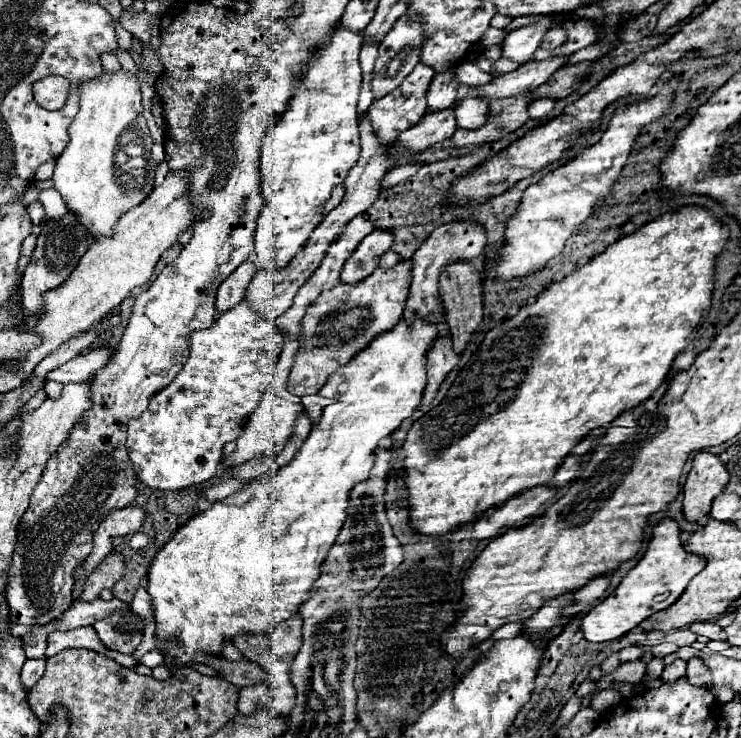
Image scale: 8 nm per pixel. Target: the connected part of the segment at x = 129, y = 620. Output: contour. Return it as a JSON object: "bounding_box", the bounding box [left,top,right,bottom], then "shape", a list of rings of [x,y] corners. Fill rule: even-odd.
{"bounding_box":[93,610,143,654],"shape":[[[133,610],[113,612],[111,616],[97,620],[93,628],[107,648],[123,654],[133,654],[143,640],[143,624]]]}

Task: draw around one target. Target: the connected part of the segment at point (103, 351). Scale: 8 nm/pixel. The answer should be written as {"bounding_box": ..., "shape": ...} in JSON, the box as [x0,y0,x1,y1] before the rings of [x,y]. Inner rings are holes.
{"bounding_box":[47,346,111,384],"shape":[[[107,346],[95,348],[89,354],[79,354],[75,358],[71,358],[69,362],[61,364],[59,368],[51,370],[47,374],[47,378],[57,380],[61,384],[75,382],[75,380],[89,380],[89,378],[93,378],[93,374],[99,368],[103,368],[103,364],[107,364],[109,358],[111,358],[111,350]]]}

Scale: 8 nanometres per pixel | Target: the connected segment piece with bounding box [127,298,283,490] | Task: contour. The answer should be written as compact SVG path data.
M243 298L237 306L215 316L213 326L193 330L189 336L189 358L173 382L149 398L147 410L127 424L127 452L137 478L153 490L181 490L201 484L217 474L223 458L223 446L237 440L243 424L259 406L261 396L271 384L271 374L281 354L281 330L259 312L254 312Z

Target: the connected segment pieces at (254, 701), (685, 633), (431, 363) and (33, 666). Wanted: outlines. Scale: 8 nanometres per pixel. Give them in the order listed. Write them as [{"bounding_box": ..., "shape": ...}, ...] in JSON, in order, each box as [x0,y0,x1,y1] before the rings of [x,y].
[{"bounding_box":[237,682,269,714],"shape":[[[259,682],[255,686],[243,686],[243,688],[239,688],[237,708],[241,714],[251,714],[251,710],[255,710],[257,704],[267,698],[269,698],[269,688],[265,682]]]},{"bounding_box":[667,630,697,646],"shape":[[[675,630],[675,632],[669,632],[667,636],[671,642],[675,642],[677,646],[689,646],[697,640],[697,636],[691,632],[691,630]]]},{"bounding_box":[421,338,459,406],"shape":[[[441,338],[439,342],[435,342],[427,354],[427,388],[423,392],[423,400],[421,406],[429,406],[431,400],[435,398],[441,382],[445,380],[445,376],[457,366],[459,356],[453,352],[451,342]]]},{"bounding_box":[21,660,45,690],"shape":[[[27,660],[21,670],[23,690],[31,690],[37,684],[37,680],[43,676],[43,670],[45,670],[45,660]]]}]

